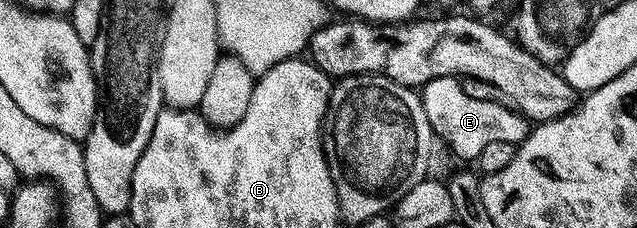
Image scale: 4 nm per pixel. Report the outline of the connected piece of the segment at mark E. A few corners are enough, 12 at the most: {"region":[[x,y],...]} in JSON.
{"region":[[455,76],[421,88],[436,139],[478,160],[533,126],[503,100],[474,98]]}

